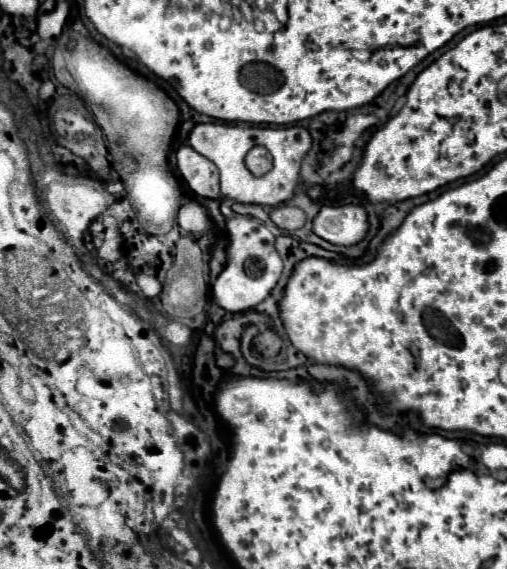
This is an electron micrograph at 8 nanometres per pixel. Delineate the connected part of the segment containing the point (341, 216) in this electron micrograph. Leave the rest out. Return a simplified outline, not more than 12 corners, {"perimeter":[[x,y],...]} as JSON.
{"perimeter":[[355,204],[323,206],[313,230],[351,246],[367,234],[367,212]]}

